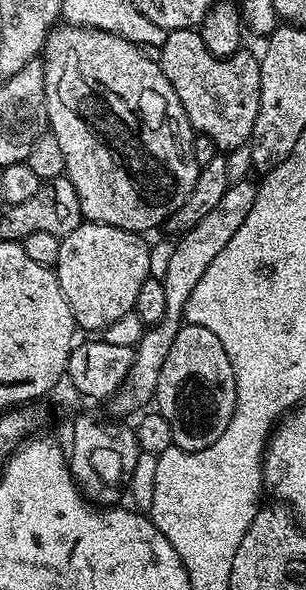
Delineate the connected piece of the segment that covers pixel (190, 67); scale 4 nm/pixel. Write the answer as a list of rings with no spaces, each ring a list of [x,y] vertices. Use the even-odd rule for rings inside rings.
[[[195,29],[170,30],[160,49],[159,66],[163,68],[165,79],[169,79],[173,91],[177,91],[177,99],[181,99],[181,107],[185,107],[185,115],[189,115],[189,123],[196,134],[206,137],[219,151],[239,149],[242,145],[244,148],[251,140],[253,123],[257,123],[257,107],[261,103],[259,57],[246,51],[235,53],[232,57],[215,57]]]

